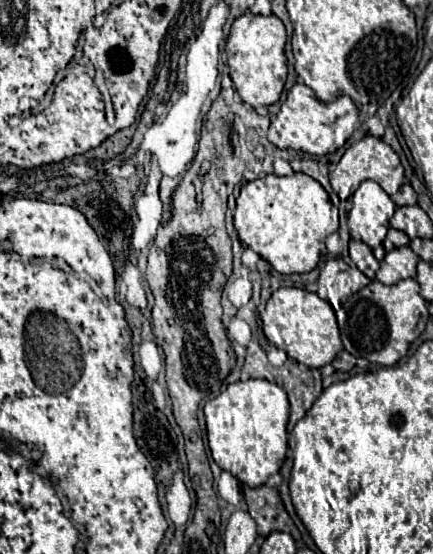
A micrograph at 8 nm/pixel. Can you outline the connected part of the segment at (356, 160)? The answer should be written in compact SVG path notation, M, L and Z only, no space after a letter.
M365 135L361 141L353 143L345 151L345 155L337 163L336 169L329 175L329 179L331 179L333 191L339 195L341 201L345 201L347 197L351 197L357 191L359 183L367 181L367 179L377 181L387 195L395 195L399 191L405 175L403 175L403 165L401 165L399 155L383 139L377 139L373 135Z

